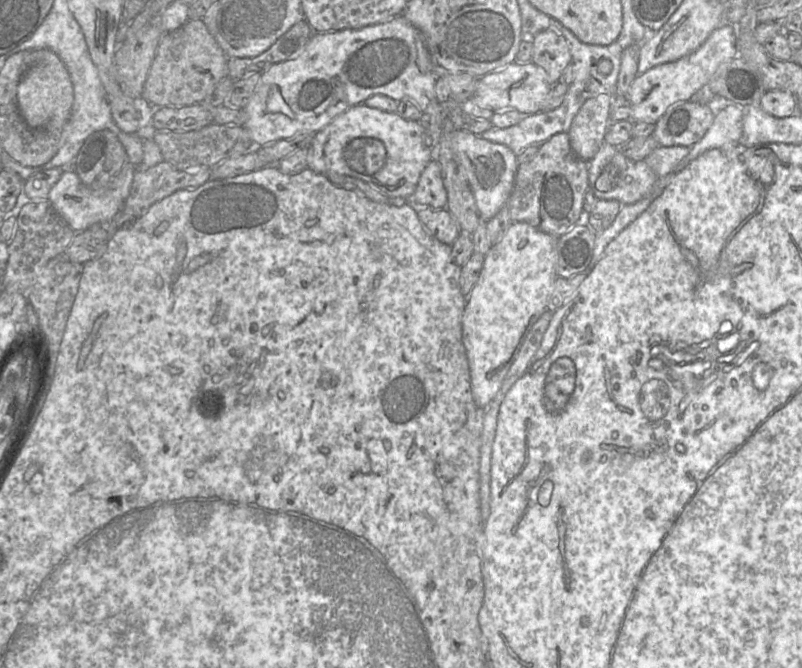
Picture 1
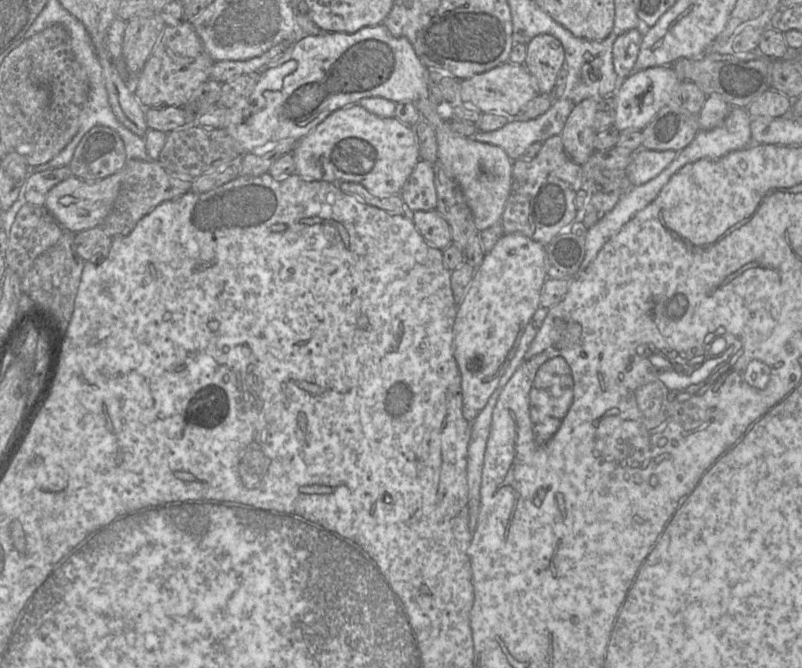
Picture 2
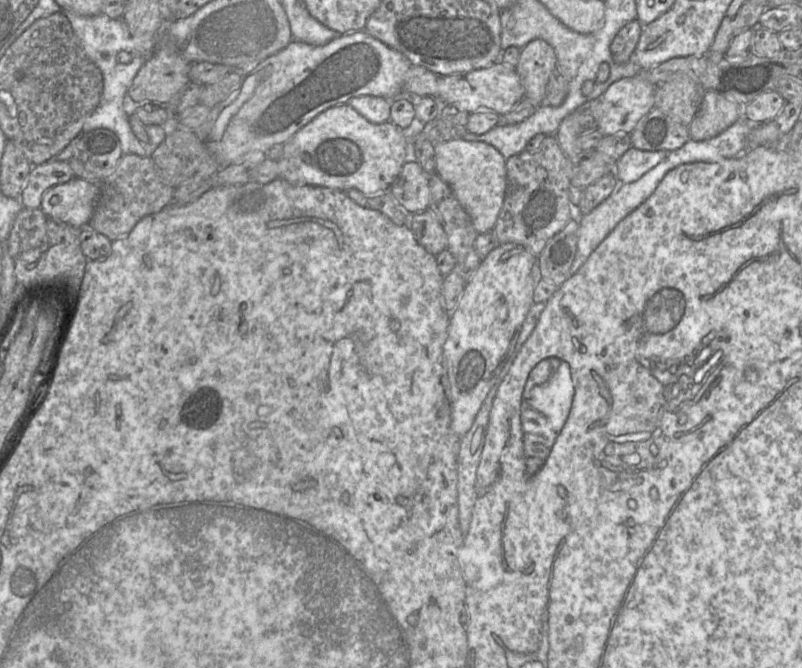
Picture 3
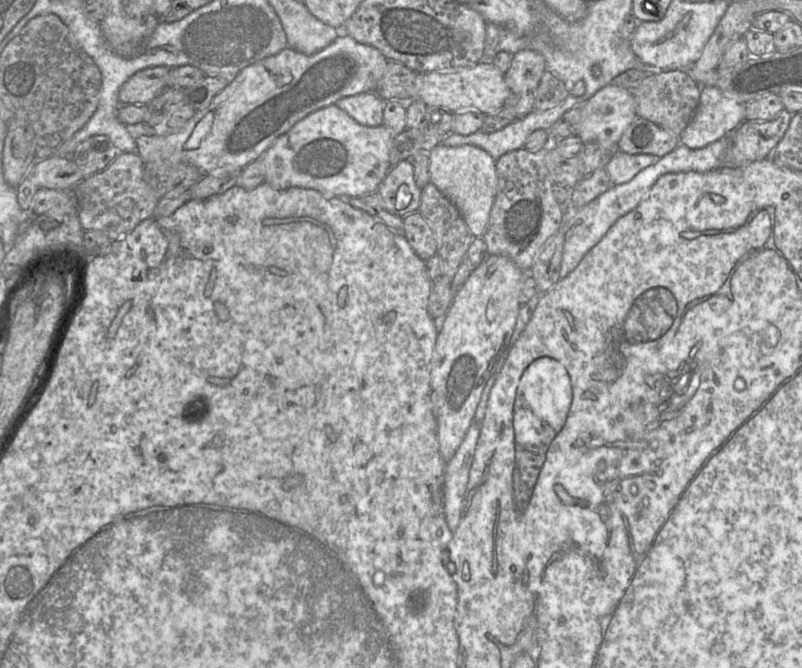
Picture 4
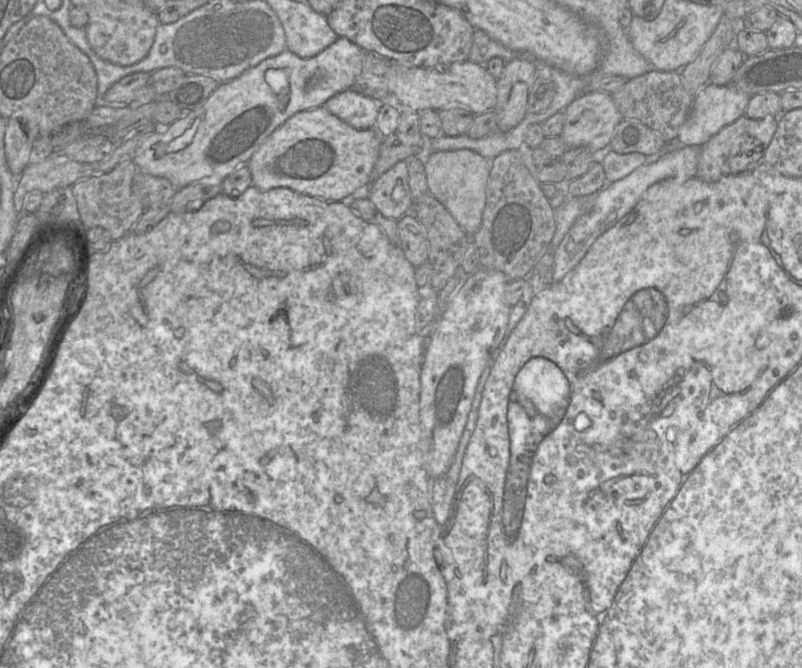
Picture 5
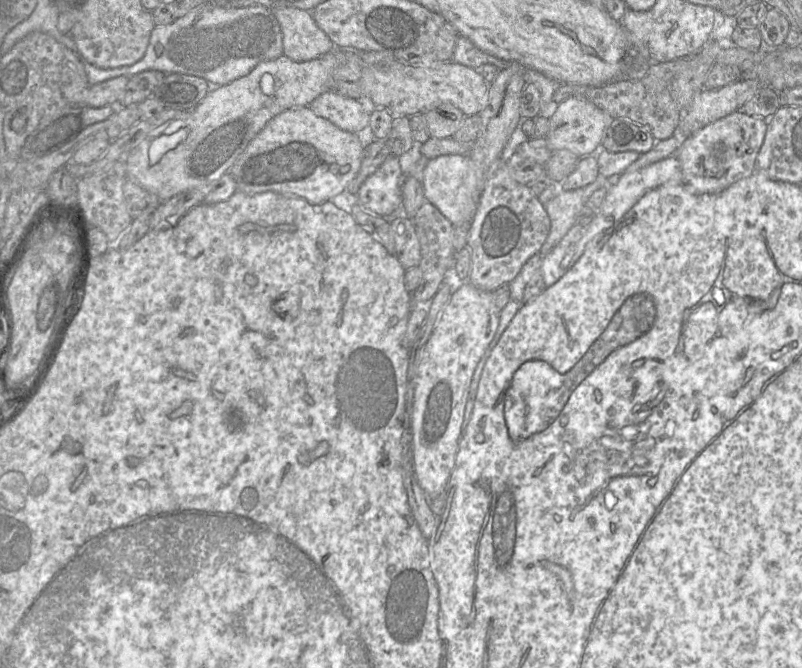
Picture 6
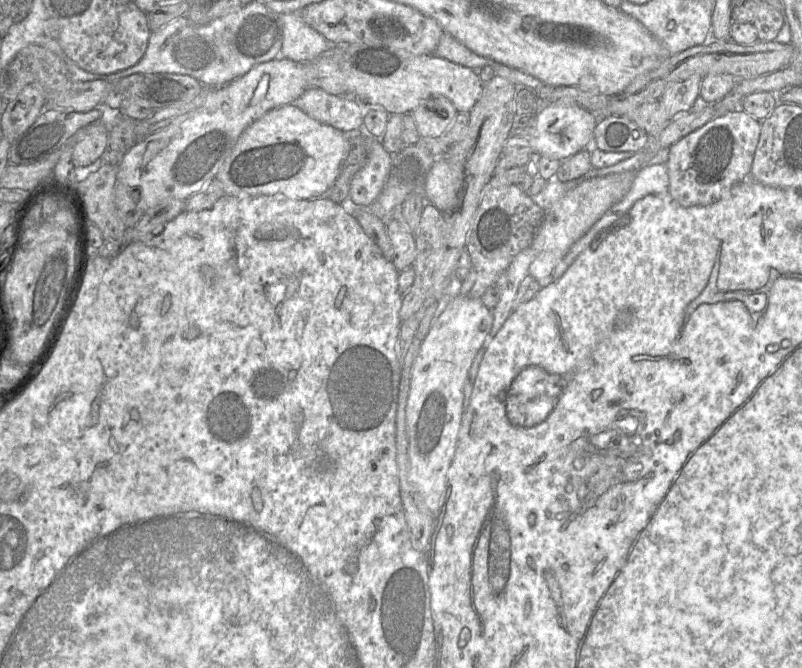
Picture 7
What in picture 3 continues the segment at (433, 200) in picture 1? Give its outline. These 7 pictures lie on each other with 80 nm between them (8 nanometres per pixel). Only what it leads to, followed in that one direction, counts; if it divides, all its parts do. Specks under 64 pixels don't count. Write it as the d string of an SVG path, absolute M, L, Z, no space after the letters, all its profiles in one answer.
M406 161L402 170L388 189L401 207L411 216L429 208L430 175L415 161Z

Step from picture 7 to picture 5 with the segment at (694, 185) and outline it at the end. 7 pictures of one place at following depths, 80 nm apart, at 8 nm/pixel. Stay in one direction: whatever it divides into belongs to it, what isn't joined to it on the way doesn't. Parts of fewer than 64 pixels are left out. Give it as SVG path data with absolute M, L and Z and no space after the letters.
M742 115L701 146L696 177L707 182L739 174L760 163L778 127L778 117L751 119Z

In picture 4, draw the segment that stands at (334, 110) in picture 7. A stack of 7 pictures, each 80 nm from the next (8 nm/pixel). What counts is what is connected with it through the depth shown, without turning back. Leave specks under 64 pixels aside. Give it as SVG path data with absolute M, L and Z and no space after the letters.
M364 92L338 100L335 105L361 125L383 125L385 100L374 92Z

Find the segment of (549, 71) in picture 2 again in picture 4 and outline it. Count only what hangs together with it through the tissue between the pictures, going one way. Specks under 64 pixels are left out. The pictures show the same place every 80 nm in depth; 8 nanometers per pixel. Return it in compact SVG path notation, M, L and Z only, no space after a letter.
M529 49L515 53L510 68L504 74L510 93L503 109L514 114L516 119L522 118L532 112L534 110L535 93L545 71L545 59L541 53Z

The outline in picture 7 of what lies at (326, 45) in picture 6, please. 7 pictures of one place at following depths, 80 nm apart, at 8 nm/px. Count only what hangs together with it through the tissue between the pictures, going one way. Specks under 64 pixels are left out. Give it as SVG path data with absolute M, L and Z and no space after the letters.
M299 13L279 15L282 27L282 56L296 62L307 62L330 48L326 38L309 26Z

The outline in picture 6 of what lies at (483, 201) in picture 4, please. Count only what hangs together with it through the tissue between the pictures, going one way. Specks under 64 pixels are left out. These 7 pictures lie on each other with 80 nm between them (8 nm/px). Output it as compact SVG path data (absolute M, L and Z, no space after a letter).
M442 155L429 159L424 170L423 189L426 201L433 204L454 226L470 224L473 220L481 191L468 155Z

